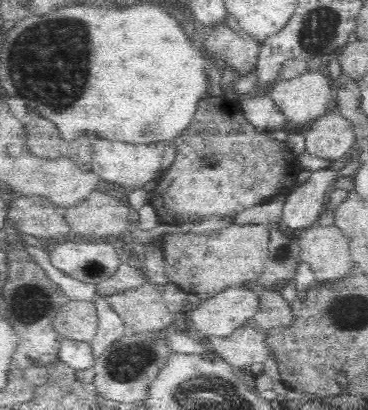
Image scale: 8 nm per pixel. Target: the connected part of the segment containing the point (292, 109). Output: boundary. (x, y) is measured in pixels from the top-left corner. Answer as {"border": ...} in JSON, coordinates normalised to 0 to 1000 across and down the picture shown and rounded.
{"border":[[[880,168],[870,173],[832,171],[832,178],[788,193],[788,198],[753,195],[717,227],[745,244],[750,261],[772,278],[772,285],[783,288],[783,295],[793,295],[804,305],[826,305],[826,300],[867,288],[908,266],[905,207],[908,195]]]}

